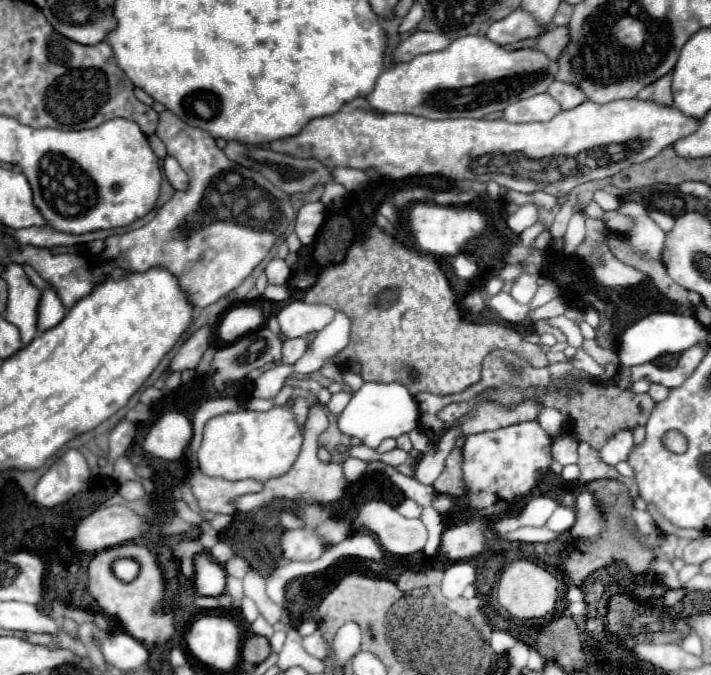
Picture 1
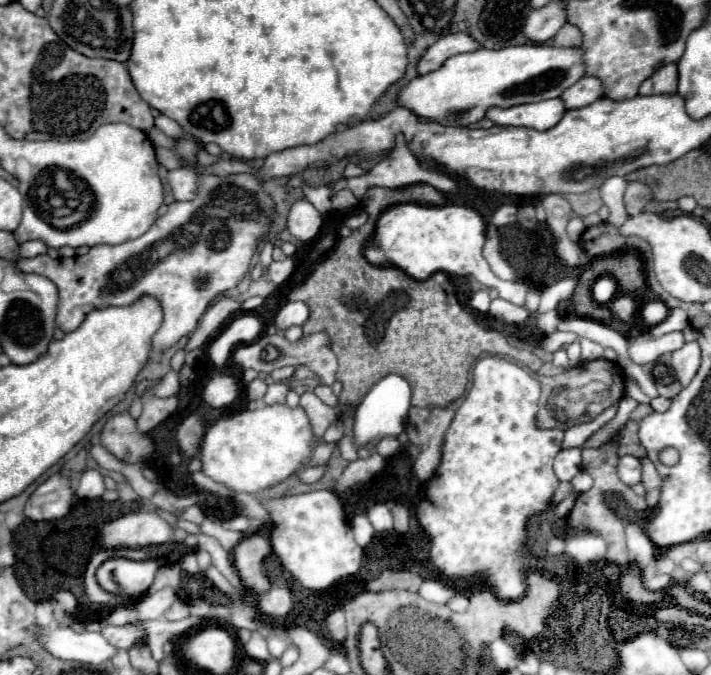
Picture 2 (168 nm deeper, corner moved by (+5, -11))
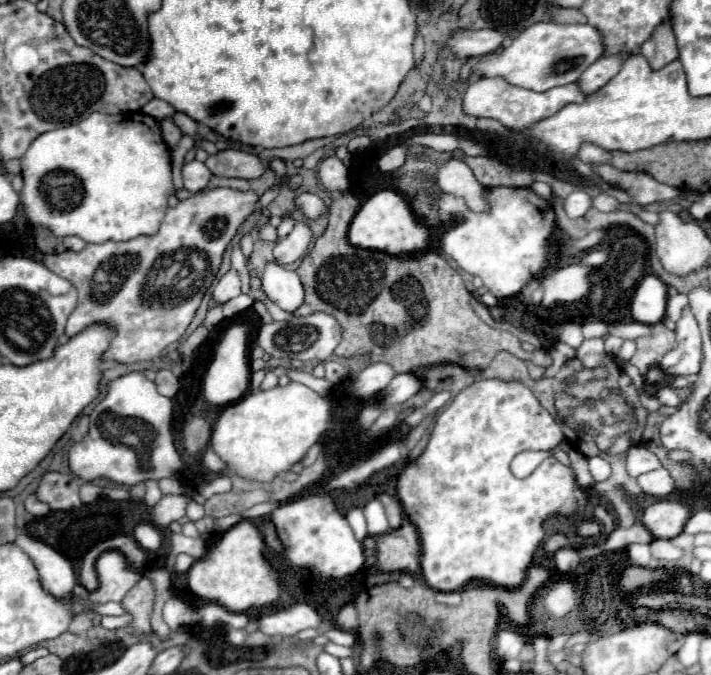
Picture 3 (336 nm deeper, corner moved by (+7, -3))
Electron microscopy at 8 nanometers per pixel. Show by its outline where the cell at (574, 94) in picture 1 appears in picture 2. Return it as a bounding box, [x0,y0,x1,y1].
[561,77,603,109]

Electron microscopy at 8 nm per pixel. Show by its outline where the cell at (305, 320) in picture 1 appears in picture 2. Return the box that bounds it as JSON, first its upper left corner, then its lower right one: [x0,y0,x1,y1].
[275,301,309,331]

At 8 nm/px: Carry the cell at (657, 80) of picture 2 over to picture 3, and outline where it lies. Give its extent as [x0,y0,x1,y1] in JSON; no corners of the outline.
[639,21,677,71]

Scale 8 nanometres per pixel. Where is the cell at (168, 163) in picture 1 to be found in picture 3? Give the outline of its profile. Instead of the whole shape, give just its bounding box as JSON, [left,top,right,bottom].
[183,161,211,193]

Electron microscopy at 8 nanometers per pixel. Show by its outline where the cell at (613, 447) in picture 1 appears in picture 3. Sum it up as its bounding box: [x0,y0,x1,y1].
[627,445,661,477]

